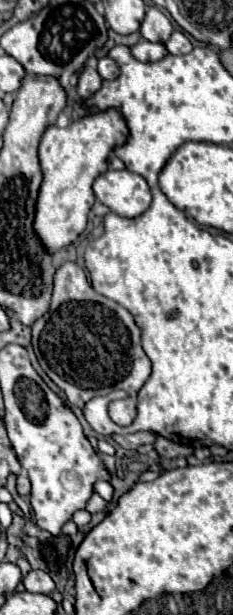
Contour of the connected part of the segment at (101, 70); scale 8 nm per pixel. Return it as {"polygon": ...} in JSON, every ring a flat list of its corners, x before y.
{"polygon":[[104,56,104,58,98,60,98,74,100,74,104,80,114,80,114,78,120,74,120,70,118,70,118,64,116,64,112,58]]}

